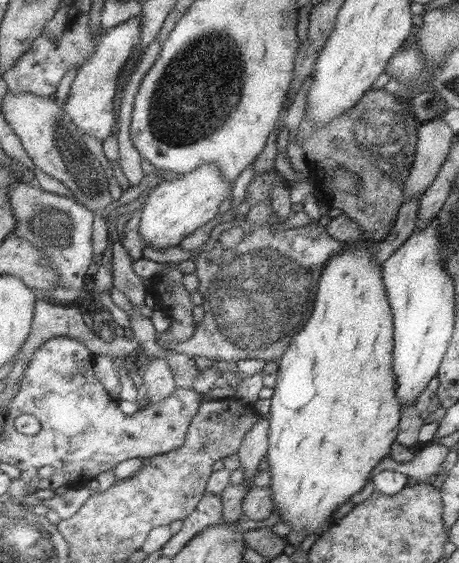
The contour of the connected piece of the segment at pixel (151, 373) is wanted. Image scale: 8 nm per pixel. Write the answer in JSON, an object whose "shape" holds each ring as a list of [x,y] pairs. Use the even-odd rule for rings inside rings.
{"shape":[[[152,358],[152,361],[148,361],[146,367],[140,371],[140,375],[146,390],[144,404],[164,401],[164,398],[174,391],[174,378],[164,359]]]}

